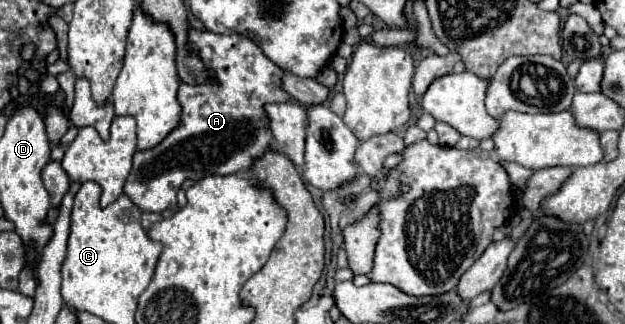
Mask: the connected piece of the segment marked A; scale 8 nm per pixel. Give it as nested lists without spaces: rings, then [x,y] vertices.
[[[190,29],[186,45],[202,59],[210,77],[198,85],[180,81],[180,125],[156,147],[134,153],[124,193],[142,211],[176,211],[176,193],[186,179],[198,181],[206,175],[248,171],[256,159],[264,157],[272,143],[264,105],[292,99],[284,87],[280,87],[280,75],[284,75],[284,71],[264,55],[256,41],[246,35],[218,35],[208,29]]]

